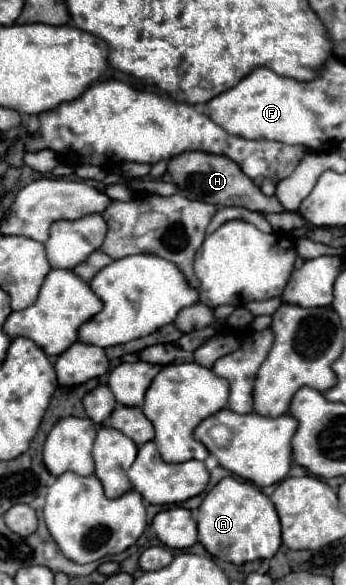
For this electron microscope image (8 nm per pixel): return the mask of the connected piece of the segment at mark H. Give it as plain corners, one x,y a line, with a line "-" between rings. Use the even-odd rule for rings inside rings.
187,151
187,153
181,153
169,161
167,173
171,175
179,193
189,199
205,201
205,203
211,203
217,207
239,205
239,207
245,207
245,209
251,209
257,213
283,213
283,211
287,211
287,209
283,209
283,205
279,203
277,197
265,197
261,193
261,189
255,185
255,181
251,181
247,175
243,175
243,171
237,167
237,163
233,163
229,157
223,157
223,155
-
191,177
193,177
193,191
191,191

